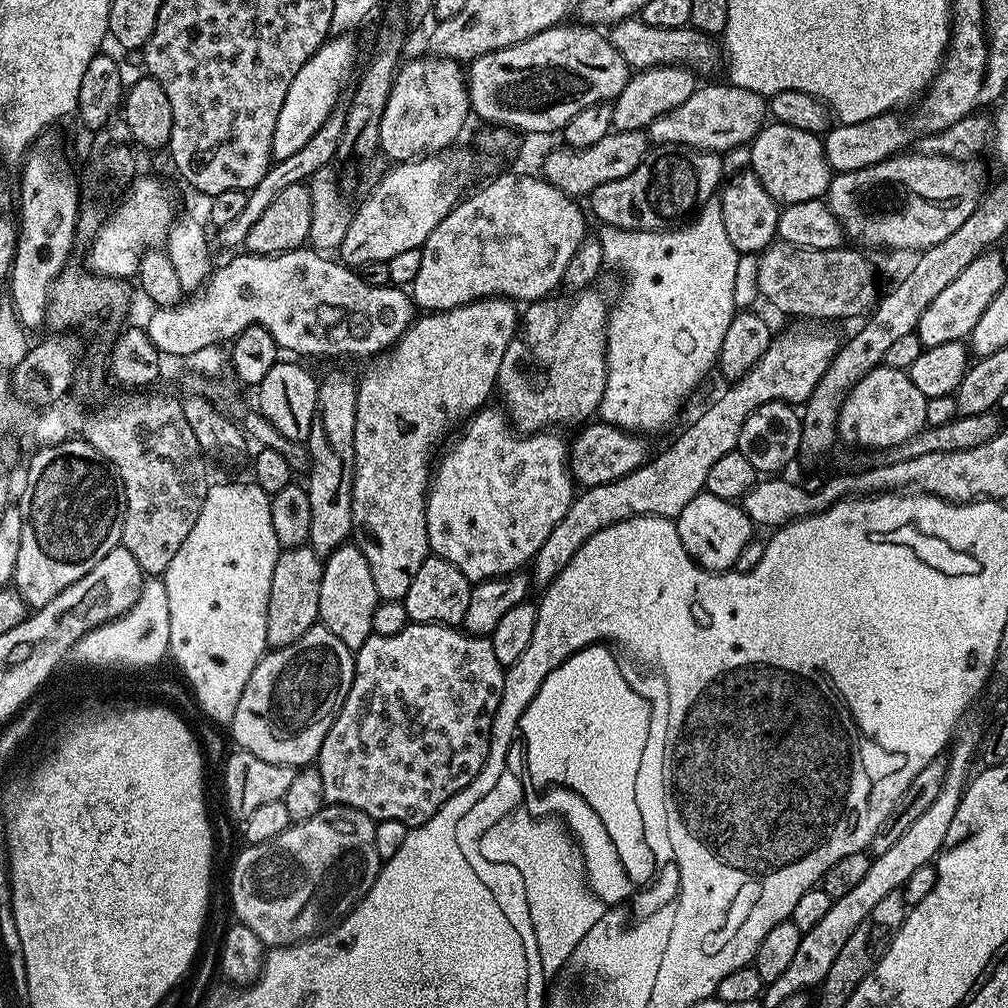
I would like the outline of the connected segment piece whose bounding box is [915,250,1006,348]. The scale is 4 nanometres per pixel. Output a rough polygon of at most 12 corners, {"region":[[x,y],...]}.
{"region":[[983,252],[926,306],[915,330],[930,348],[971,337],[1005,283]]}

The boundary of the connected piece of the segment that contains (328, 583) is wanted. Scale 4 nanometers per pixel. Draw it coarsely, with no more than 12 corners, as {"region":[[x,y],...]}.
{"region":[[359,546],[324,560],[319,623],[355,650],[381,599]]}

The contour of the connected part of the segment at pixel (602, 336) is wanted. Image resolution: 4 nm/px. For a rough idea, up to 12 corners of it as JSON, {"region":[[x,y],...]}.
{"region":[[610,300],[523,309],[496,386],[520,434],[583,425],[606,394]]}

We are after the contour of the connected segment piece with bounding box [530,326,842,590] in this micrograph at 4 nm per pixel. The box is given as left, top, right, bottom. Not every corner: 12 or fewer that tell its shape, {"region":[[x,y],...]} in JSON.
{"region":[[824,326],[762,358],[669,446],[583,489],[530,562],[548,587],[606,526],[674,518],[758,406],[803,405],[836,357]]}

